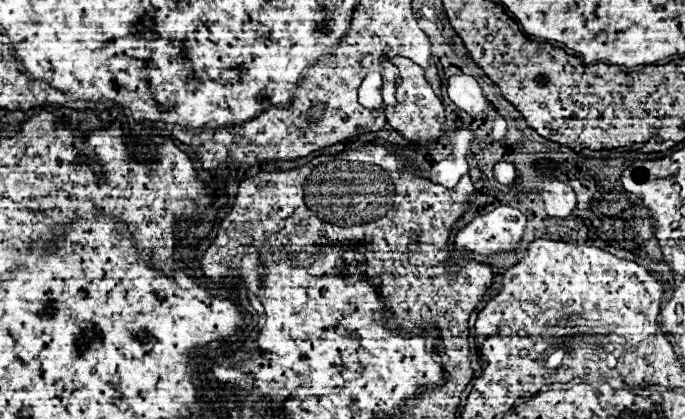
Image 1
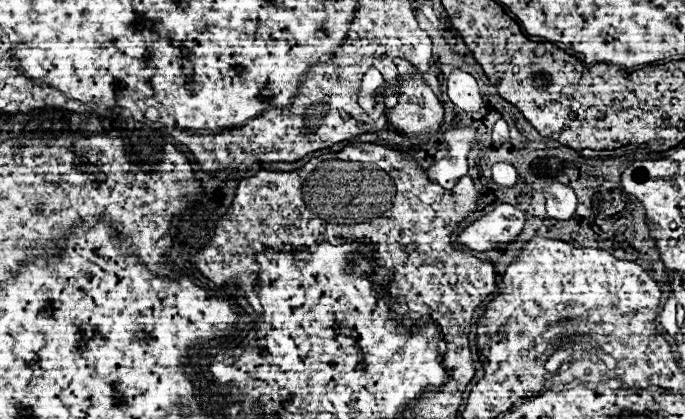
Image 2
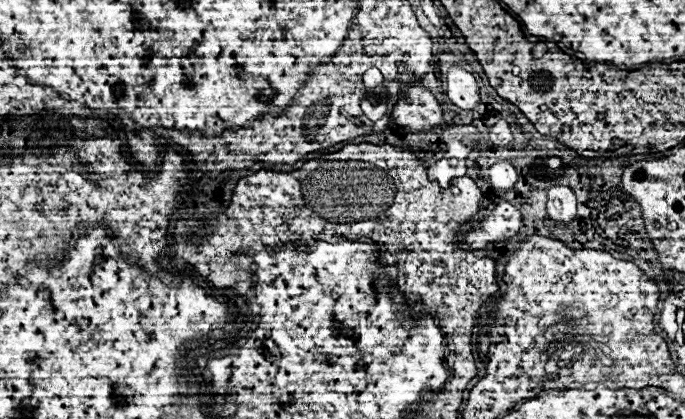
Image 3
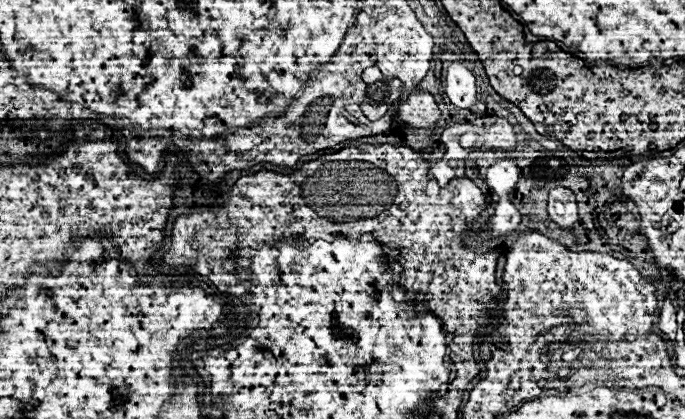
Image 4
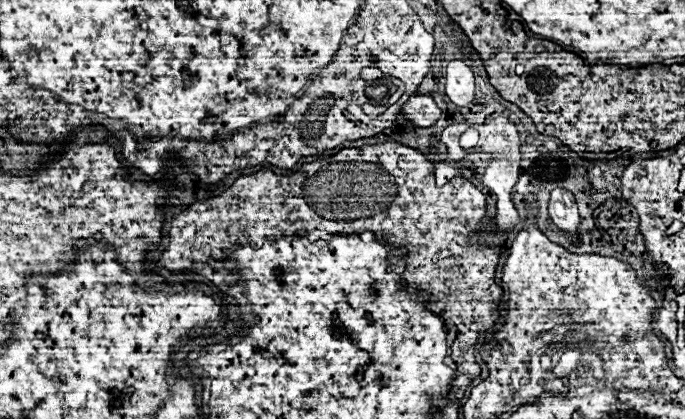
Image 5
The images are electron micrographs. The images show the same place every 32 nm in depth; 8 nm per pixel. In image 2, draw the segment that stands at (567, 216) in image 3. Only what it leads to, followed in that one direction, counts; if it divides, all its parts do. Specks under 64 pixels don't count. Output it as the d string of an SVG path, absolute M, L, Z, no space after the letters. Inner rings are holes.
M554 182L544 188L546 198L546 212L550 218L556 220L568 220L576 212L576 194L570 186Z

